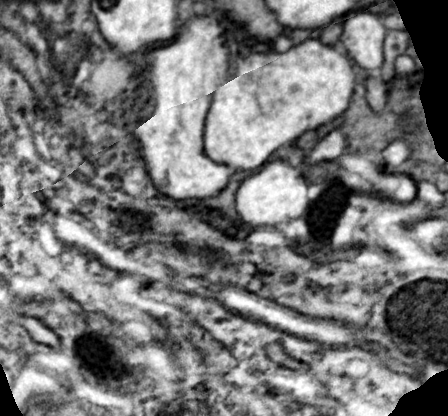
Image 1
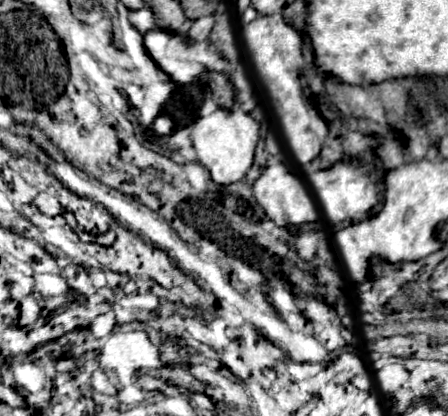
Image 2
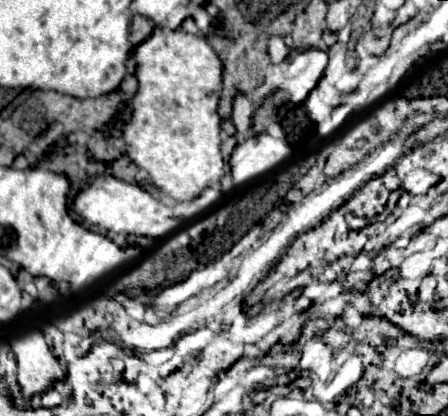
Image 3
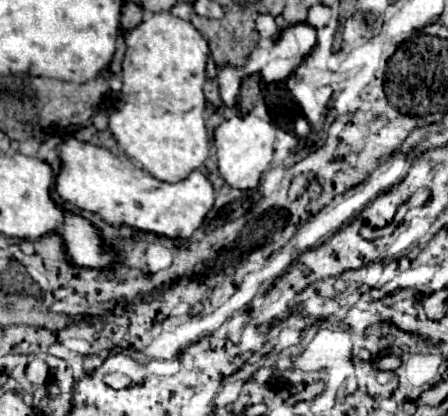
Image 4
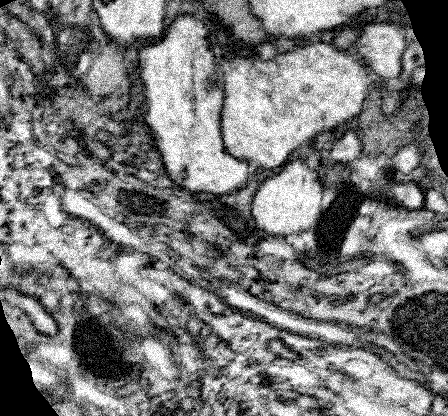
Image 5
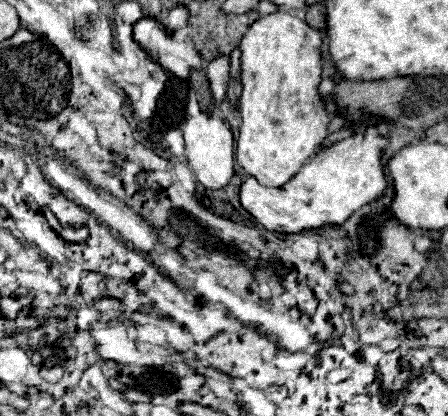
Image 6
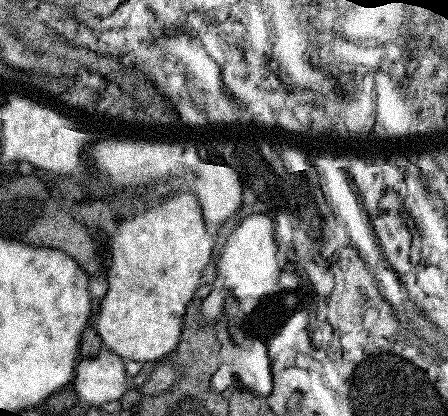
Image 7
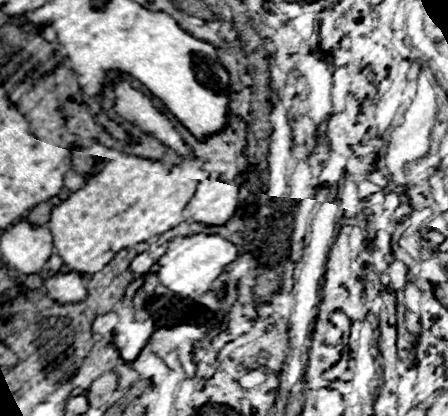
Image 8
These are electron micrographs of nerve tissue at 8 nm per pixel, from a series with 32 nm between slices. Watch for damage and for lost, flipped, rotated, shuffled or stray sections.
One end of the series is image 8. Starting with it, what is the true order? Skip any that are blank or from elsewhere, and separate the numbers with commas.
8, 7, 3, 2, 4, 6, 1, 5

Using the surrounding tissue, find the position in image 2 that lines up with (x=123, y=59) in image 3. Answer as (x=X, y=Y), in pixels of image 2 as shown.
(x=314, y=44)

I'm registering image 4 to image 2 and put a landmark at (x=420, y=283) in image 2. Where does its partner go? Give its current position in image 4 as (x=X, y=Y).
(x=8, y=264)

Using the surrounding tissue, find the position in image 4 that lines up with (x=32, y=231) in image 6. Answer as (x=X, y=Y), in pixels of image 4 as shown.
(x=418, y=224)

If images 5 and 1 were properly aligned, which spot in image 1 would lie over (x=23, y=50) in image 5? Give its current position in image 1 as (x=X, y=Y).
(x=17, y=61)

